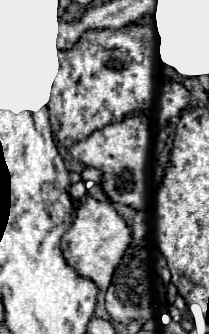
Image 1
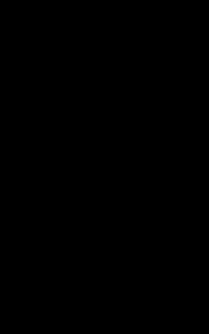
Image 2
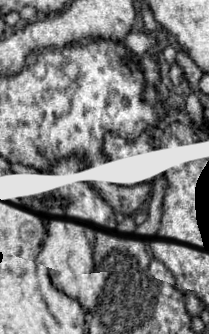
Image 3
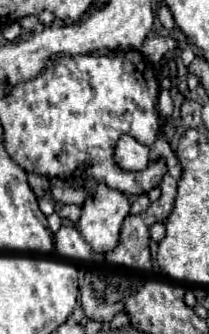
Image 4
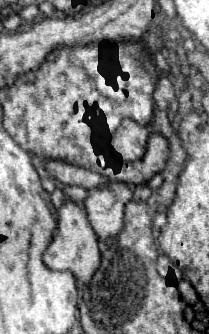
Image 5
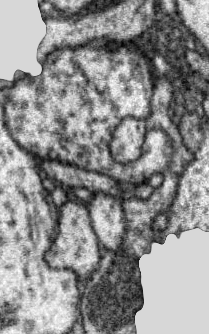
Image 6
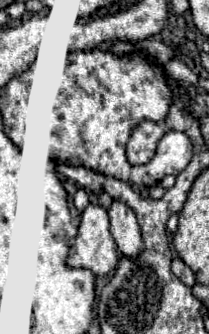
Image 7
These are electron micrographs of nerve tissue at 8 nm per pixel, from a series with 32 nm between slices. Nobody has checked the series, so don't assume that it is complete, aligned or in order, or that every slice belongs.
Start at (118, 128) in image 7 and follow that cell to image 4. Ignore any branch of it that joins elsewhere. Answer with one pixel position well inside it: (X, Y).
(75, 111)

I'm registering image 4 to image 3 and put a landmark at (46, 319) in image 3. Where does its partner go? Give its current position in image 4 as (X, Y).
(39, 289)

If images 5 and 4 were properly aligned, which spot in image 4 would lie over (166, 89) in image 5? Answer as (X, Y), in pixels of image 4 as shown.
(164, 104)

